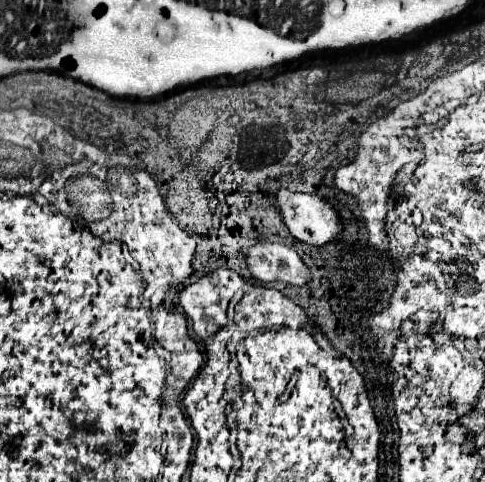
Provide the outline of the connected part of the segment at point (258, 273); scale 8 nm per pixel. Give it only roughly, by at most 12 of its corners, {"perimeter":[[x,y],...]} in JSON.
{"perimeter":[[259,242],[247,266],[261,282],[307,286],[309,268],[285,244]]}

